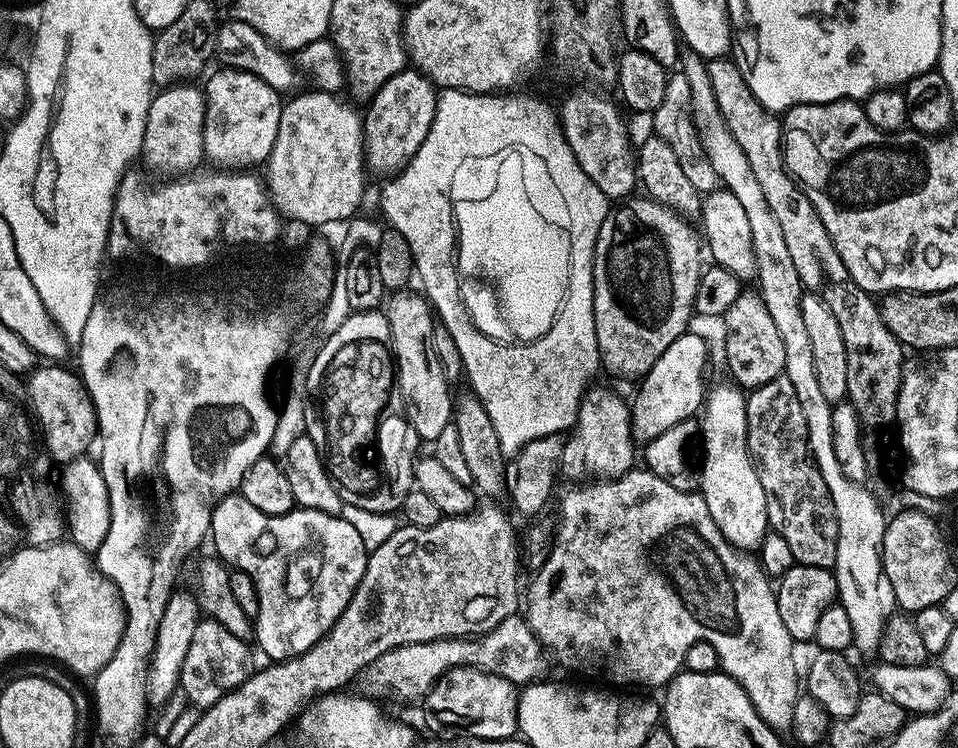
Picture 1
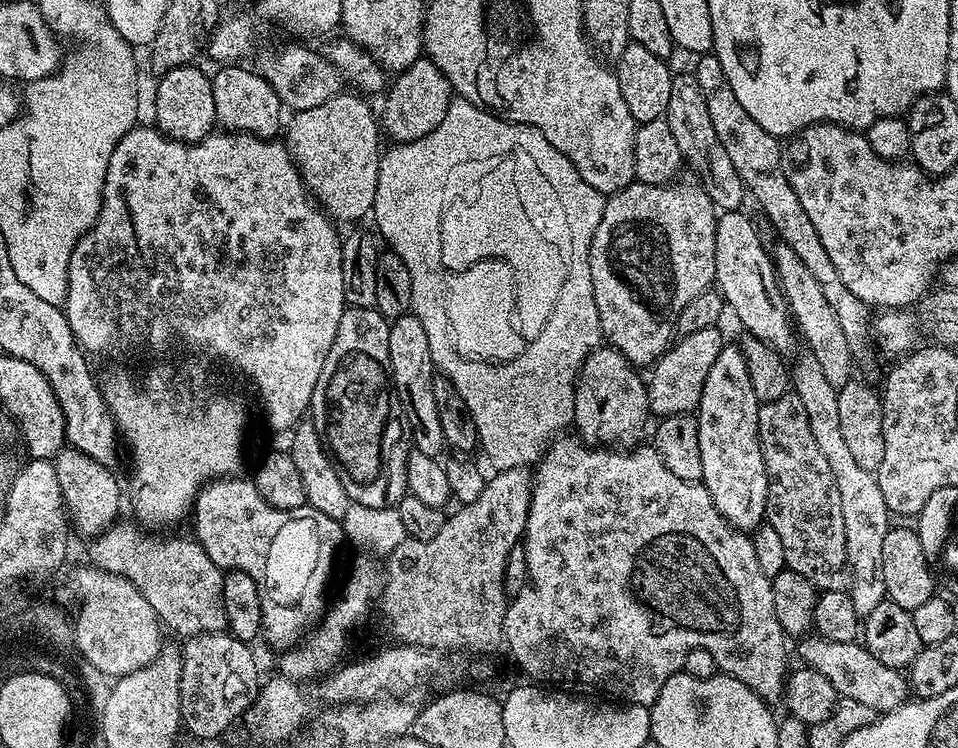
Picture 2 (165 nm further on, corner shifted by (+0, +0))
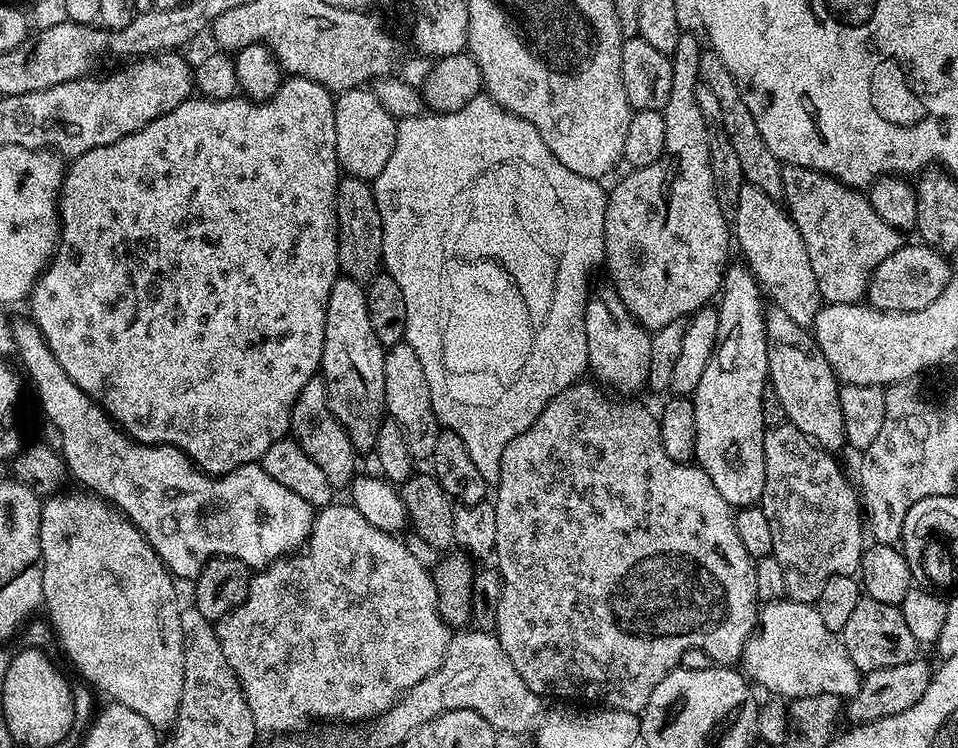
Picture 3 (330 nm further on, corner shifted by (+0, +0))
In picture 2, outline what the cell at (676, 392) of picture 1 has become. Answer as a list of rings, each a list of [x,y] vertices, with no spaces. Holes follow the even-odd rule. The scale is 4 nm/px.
[[[719,327],[707,328],[689,336],[681,336],[656,361],[651,369],[652,380],[650,376],[647,386],[648,407],[655,415],[657,412],[657,417],[691,413],[699,409],[706,374],[710,374],[710,366],[714,366],[714,358],[718,358],[726,343],[726,337],[720,331]]]

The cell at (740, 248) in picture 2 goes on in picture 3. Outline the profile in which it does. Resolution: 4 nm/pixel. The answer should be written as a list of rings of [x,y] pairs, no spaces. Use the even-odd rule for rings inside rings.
[[[769,307],[764,313],[764,325],[768,335],[770,388],[776,393],[787,423],[798,426],[798,430],[802,430],[802,434],[806,434],[817,448],[836,454],[846,443],[840,405],[841,385],[832,373],[830,362],[826,362],[819,348],[813,346],[813,333],[798,326],[798,322],[794,322],[786,310]]]

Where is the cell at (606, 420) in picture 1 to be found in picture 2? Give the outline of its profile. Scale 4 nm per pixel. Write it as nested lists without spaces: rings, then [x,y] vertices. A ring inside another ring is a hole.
[[[601,346],[593,350],[580,367],[576,382],[575,427],[580,427],[579,435],[589,446],[632,446],[644,432],[648,424],[648,386],[645,377],[640,377],[637,369],[622,353],[611,346]]]

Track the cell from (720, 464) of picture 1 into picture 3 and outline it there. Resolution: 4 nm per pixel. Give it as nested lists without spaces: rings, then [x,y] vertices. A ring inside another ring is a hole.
[[[733,263],[725,271],[722,291],[719,293],[720,334],[723,339],[712,352],[706,370],[702,370],[702,382],[698,382],[691,397],[696,419],[696,460],[699,467],[718,486],[718,494],[726,498],[733,509],[751,508],[759,505],[762,486],[766,478],[764,469],[764,394],[768,379],[768,335],[764,325],[766,300],[747,263]]]

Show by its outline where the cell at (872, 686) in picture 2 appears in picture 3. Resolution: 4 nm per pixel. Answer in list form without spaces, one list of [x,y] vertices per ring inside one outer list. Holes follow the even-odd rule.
[[[787,598],[765,603],[759,609],[758,627],[744,648],[742,668],[757,685],[769,688],[769,693],[780,698],[819,692],[847,698],[858,694],[862,679],[862,673],[850,662],[841,637],[826,630],[818,610]]]

